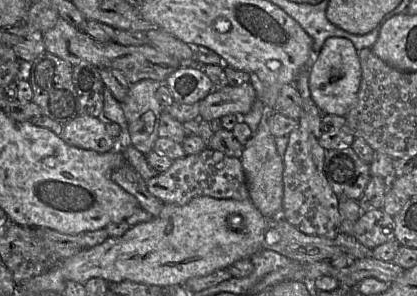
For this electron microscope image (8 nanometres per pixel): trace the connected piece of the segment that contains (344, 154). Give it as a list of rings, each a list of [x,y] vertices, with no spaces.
[[[352,146],[326,150],[324,173],[338,198],[359,200],[371,178],[369,164],[361,160]]]

